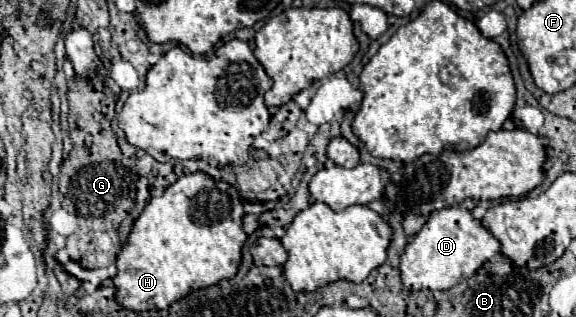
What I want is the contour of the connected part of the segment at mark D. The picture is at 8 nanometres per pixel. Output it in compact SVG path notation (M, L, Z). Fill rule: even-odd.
M449 206L433 212L427 220L427 224L419 230L419 234L413 236L413 240L405 246L405 252L401 254L401 280L407 290L449 290L451 286L459 284L461 280L473 276L491 256L495 256L501 250L499 240L487 232L487 228L481 224L481 220L475 220L473 214L463 206Z

